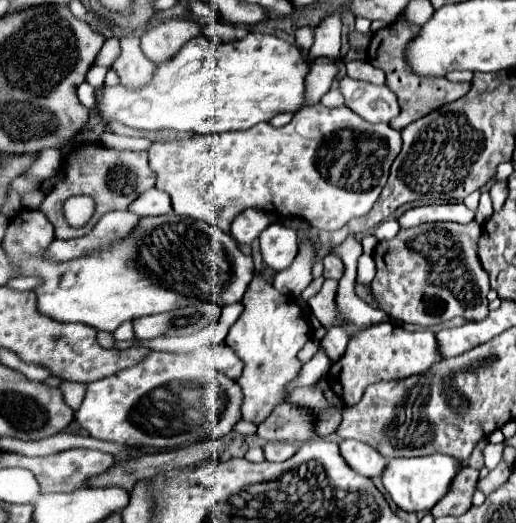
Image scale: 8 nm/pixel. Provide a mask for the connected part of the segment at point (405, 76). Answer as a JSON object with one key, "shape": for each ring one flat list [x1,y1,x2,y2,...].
{"shape":[[400,17,396,23,378,29,372,35,370,47,366,51,368,61,374,67,386,71,388,89,398,95,400,115,390,121,390,127,398,129,398,131,402,131,404,127,408,127,412,121,420,119,422,115,428,115,430,111,434,111,434,109,438,109,438,107,442,107,442,105,446,105,450,101,456,101,456,99,464,97,470,91,470,83,452,83,446,77,436,77,436,79,434,77,424,77,424,75,414,73,412,67,408,67,408,63,406,63,406,47,408,47,408,43,412,39,416,39,418,31,420,31,420,27,408,23,404,17]]}

